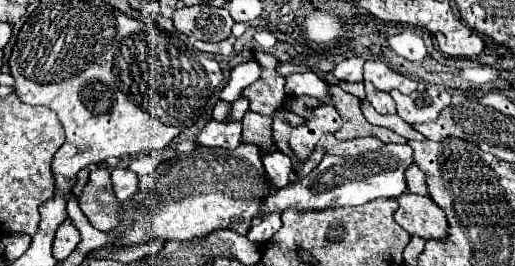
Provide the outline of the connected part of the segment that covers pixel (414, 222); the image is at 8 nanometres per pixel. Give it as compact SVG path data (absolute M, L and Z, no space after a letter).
M404 194L398 198L398 210L394 212L394 220L410 234L424 236L426 240L444 238L446 232L446 218L444 210L434 204L428 196L416 196L416 194Z

